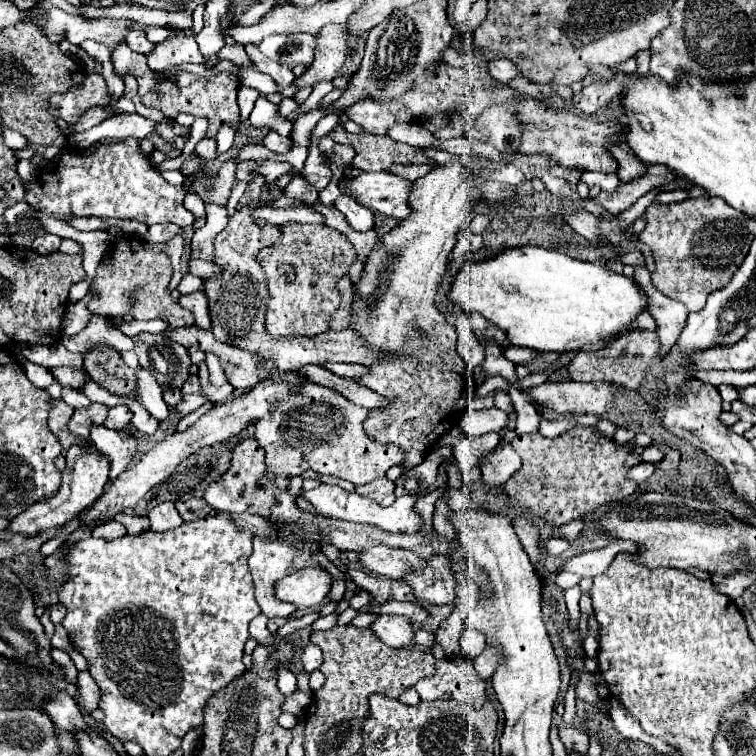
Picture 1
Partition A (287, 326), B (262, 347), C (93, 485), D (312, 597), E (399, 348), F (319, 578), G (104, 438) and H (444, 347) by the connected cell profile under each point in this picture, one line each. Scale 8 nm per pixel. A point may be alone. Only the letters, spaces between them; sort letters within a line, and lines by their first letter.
A
B
C
D F
E H
G

